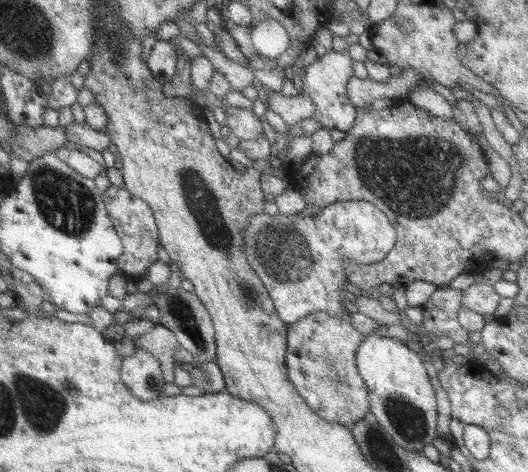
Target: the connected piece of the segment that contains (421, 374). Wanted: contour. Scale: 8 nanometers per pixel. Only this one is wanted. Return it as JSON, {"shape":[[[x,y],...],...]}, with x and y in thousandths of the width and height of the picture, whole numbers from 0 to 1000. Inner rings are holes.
{"shape":[[[703,703],[674,742],[674,778],[697,828],[701,873],[739,928],[769,956],[797,956],[830,926],[826,837],[795,748],[750,716]]]}

